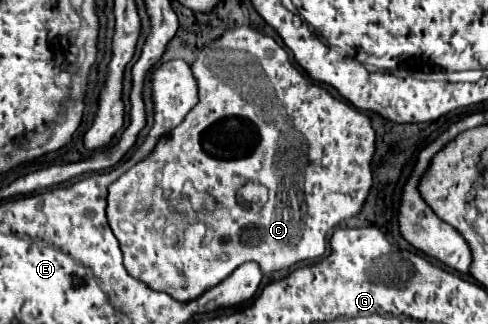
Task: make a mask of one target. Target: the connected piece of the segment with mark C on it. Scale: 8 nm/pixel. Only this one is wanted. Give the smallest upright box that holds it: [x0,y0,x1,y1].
[106,27,376,301]

